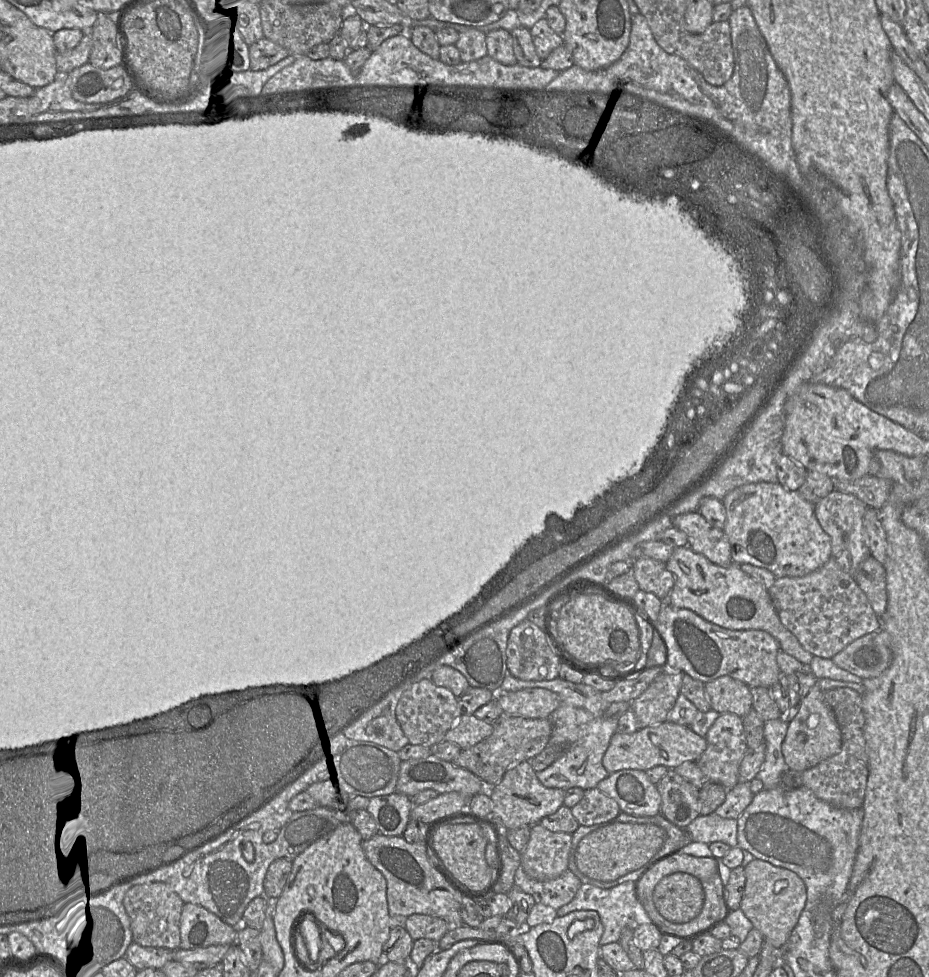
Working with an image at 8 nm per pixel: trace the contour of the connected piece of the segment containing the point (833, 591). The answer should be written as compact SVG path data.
M832 557L824 566L805 576L777 577L768 591L783 625L813 656L831 659L854 640L880 628L880 619L873 611L865 593L855 579L843 571Z

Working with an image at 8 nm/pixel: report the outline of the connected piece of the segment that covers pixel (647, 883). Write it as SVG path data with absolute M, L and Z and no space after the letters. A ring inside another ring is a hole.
M673 853L657 861L640 877L637 882L637 898L644 907L646 913L662 934L677 936L683 939L693 939L696 935L712 928L717 922L724 922L729 913L725 903L725 885L722 882L717 859L712 857L695 857L684 853ZM673 873L688 873L698 878L704 889L705 902L701 913L692 921L685 924L673 923L666 920L656 909L653 901L653 893L657 884L666 876Z

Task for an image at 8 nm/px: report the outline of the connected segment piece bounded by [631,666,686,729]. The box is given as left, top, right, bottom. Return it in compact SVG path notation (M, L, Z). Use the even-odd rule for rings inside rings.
M665 666L648 688L631 702L638 729L667 721L667 715L681 692L683 674L686 673Z

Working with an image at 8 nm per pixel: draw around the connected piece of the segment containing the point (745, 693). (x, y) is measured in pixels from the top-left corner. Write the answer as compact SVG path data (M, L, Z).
M728 675L705 683L705 691L713 710L744 717L752 707L750 687Z

